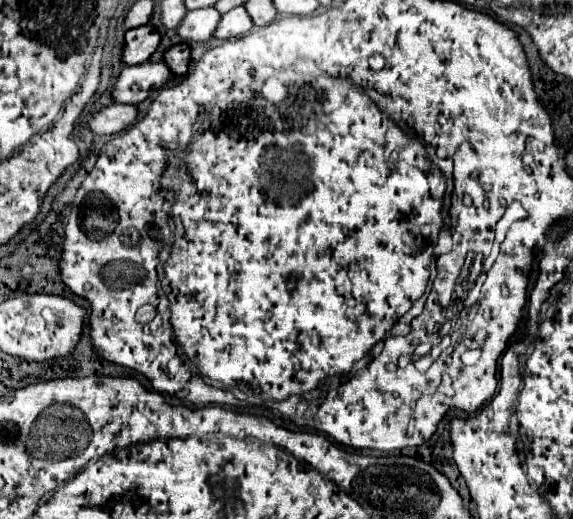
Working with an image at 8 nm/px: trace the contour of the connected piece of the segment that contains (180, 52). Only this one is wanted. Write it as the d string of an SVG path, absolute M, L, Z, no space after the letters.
M180 42L178 46L170 48L164 54L166 64L170 66L170 70L178 76L184 76L188 72L188 64L190 64L190 46L186 42Z

